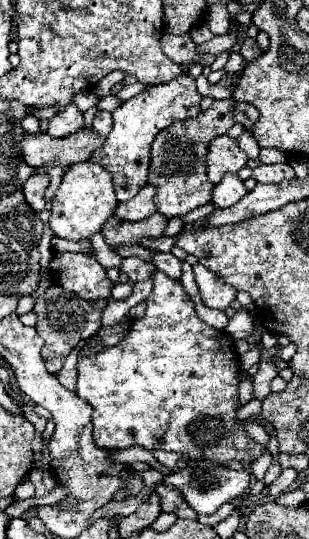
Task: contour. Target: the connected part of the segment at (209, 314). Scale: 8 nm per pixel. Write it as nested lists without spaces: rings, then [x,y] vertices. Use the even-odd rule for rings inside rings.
[[[202,300],[196,302],[196,314],[198,314],[206,324],[210,324],[210,326],[214,326],[214,328],[220,328],[220,330],[224,330],[226,324],[228,324],[228,316],[226,316],[222,310],[208,308],[208,306],[204,306]]]

